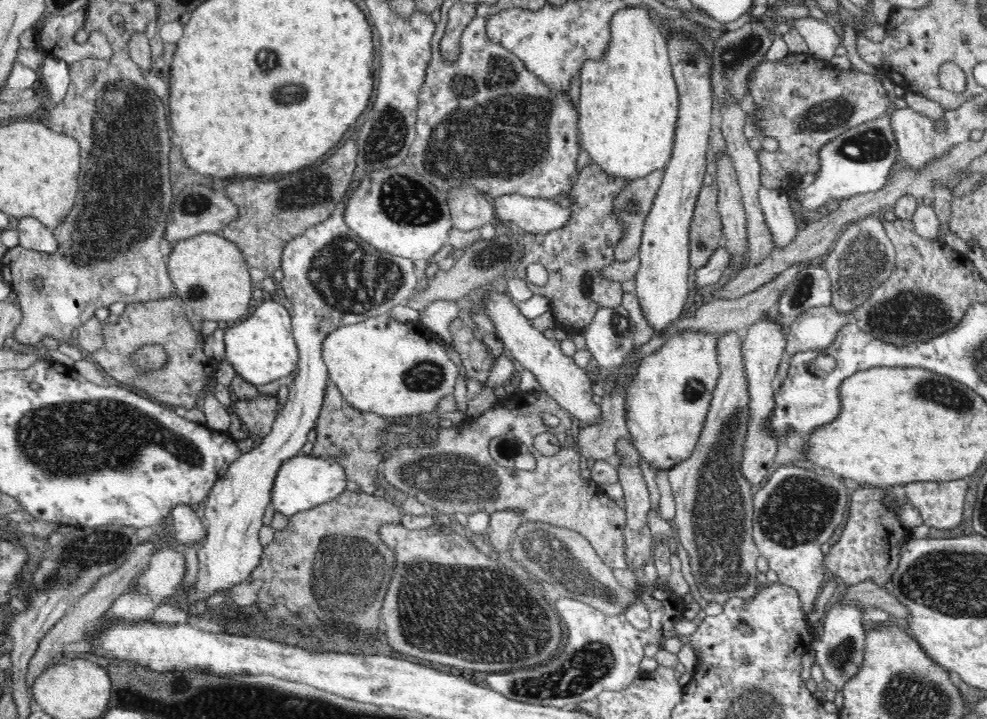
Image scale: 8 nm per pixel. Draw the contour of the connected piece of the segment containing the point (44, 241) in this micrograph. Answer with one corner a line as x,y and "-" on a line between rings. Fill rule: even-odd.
20,218
18,234
20,234
22,248
28,248
32,252
44,252
44,254
52,254
58,250
58,240
54,236
54,230
44,226
40,220

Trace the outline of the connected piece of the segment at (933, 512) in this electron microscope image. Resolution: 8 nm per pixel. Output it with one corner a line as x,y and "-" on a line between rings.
968,480
912,482
902,486
900,492
922,512
926,526
954,530
956,524
962,524

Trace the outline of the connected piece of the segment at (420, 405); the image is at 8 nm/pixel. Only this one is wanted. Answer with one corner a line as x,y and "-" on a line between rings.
388,316
368,318
358,324
340,326
324,344
324,364
330,382
344,400
378,418
414,418
434,414
440,402
454,398
462,372
424,324
398,324

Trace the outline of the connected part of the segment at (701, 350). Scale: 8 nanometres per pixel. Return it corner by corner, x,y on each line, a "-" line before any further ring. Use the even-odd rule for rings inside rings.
684,330
670,336
668,342
658,352
644,358
640,374
636,376
634,384
628,390
628,398
626,398
628,412
624,414
624,422
632,434
638,452
650,462
654,470
672,470
678,462
684,462
686,458
692,456
702,426
706,422
706,416
712,408
712,394
720,378
718,344
720,344
718,338
714,338
708,332

